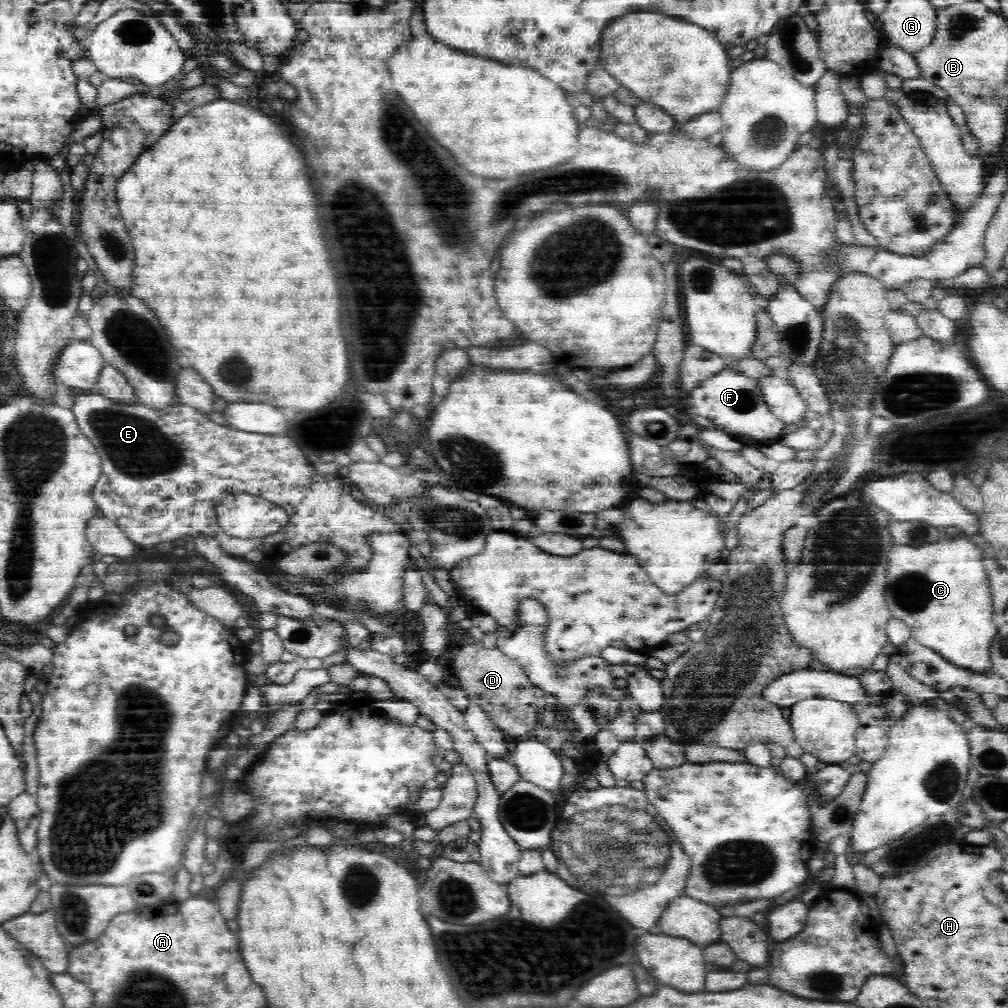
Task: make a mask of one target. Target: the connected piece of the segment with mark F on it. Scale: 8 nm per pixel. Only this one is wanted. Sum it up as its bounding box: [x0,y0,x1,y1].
[688,370,786,446]

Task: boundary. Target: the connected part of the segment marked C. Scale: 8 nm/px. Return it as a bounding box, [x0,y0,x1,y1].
[885,538,997,673]

